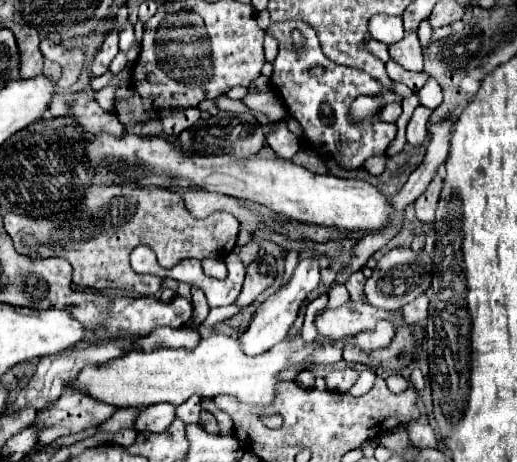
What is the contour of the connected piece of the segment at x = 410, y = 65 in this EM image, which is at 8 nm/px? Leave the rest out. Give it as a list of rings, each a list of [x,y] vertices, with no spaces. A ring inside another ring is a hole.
[[[408,30],[406,36],[390,46],[390,58],[406,70],[422,72],[422,44],[418,32]]]

